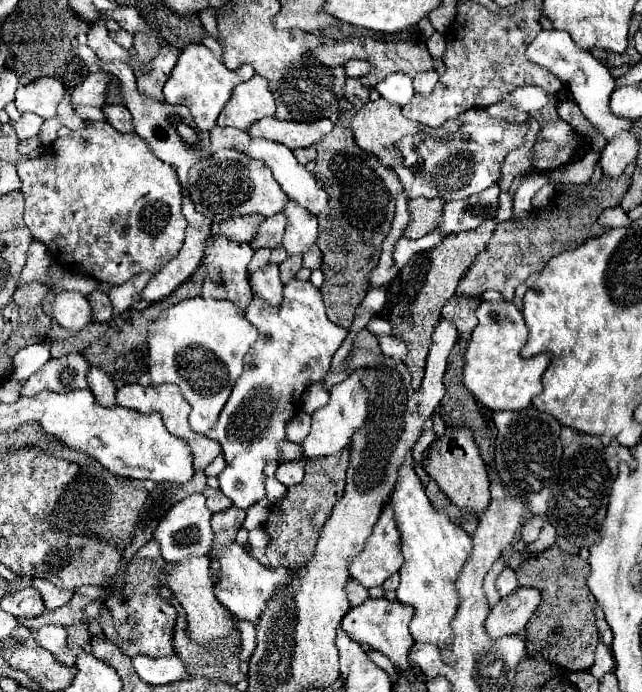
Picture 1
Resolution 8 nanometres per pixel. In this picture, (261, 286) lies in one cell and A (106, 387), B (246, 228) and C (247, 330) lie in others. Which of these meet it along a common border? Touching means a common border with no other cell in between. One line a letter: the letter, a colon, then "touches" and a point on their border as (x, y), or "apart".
A: apart
B: apart
C: apart

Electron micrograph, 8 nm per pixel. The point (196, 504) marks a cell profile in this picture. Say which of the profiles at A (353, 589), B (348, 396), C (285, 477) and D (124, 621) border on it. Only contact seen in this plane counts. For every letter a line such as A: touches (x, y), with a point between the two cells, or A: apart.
A: apart
B: apart
C: apart
D: touches (160, 551)

